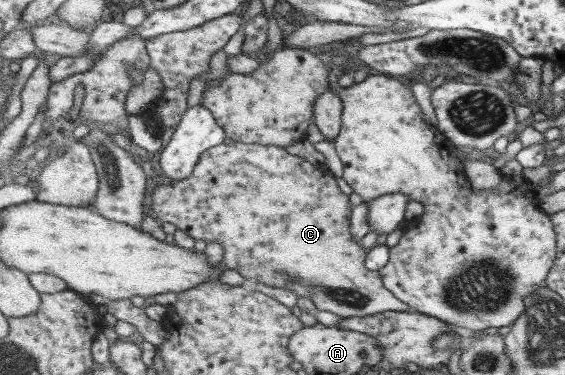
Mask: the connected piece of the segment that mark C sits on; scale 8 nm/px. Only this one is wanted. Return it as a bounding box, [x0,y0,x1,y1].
[149,142,410,318]

